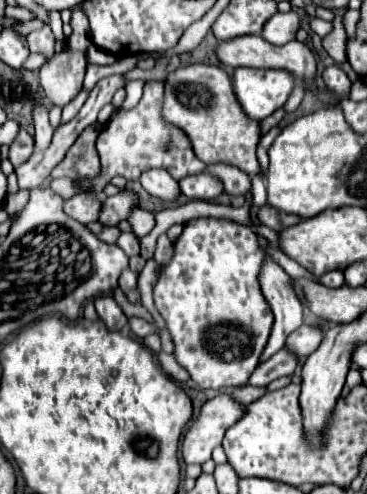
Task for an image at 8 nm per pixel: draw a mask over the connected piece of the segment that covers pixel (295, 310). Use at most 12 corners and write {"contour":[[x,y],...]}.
{"contour":[[264,252],[258,280],[274,314],[262,360],[284,348],[302,320],[292,278]]}

